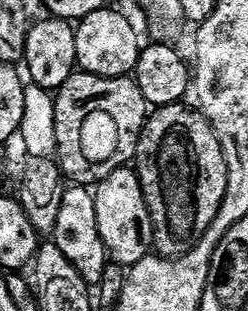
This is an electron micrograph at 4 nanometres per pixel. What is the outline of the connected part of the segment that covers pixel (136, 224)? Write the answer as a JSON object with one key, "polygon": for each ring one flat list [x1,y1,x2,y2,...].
{"polygon":[[124,168,113,172,104,182,94,187,97,228,103,245,109,251,109,258,124,268,138,264,143,257,150,255,155,240,155,229,151,223,151,213,139,183,139,175,134,169]]}

